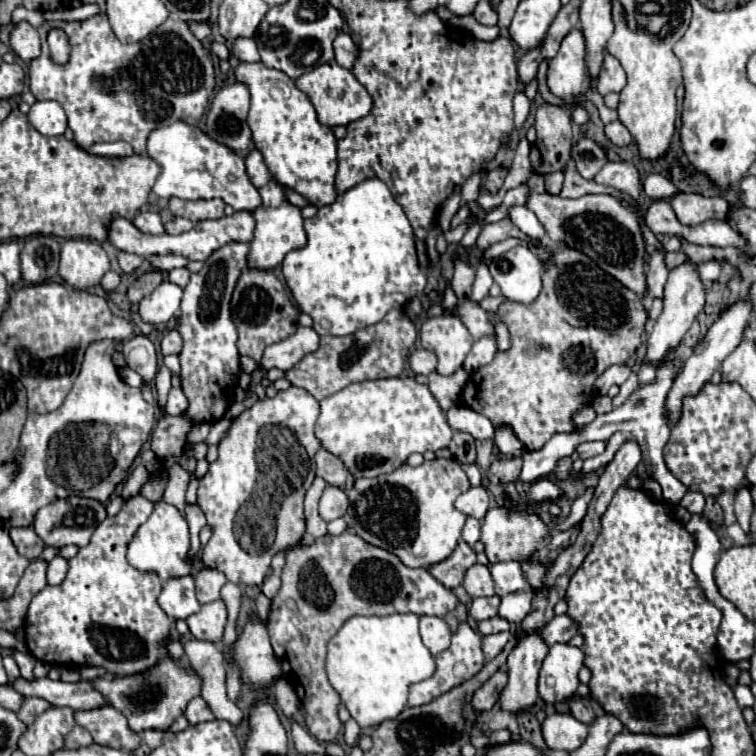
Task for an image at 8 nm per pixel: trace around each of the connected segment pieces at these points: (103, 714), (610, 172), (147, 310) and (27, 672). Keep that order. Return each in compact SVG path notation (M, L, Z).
M111 705L95 711L77 711L75 721L85 727L99 745L125 751L135 751L141 745L141 733L131 731L125 715Z
M607 161L605 167L595 175L593 181L601 183L601 185L615 187L615 189L619 189L623 193L629 193L631 197L639 199L639 189L641 189L641 185L639 185L639 173L629 163L623 163L623 161L611 163L611 161Z
M163 281L151 295L139 303L139 315L145 323L167 323L179 311L183 289L171 281Z
M13 653L13 659L17 661L17 665L19 665L19 669L21 669L21 677L23 677L23 679L27 679L27 681L35 679L35 675L33 675L35 659L33 659L31 655L27 655L27 653Z

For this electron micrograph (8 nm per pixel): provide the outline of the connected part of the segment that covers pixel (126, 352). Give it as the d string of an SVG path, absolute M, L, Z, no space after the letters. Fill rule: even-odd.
M135 335L129 341L123 341L123 357L129 369L137 371L143 379L153 381L157 375L157 353L155 345L145 335Z

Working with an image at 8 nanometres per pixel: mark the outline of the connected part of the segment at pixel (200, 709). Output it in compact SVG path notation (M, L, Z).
M195 697L195 699L187 705L185 717L187 717L187 721L189 721L191 725L197 725L197 723L215 719L215 715L211 715L211 709L207 707L207 703L205 703L201 697Z

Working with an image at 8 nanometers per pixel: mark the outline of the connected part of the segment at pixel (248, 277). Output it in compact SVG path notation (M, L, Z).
M245 267L231 299L231 317L239 331L239 353L259 361L265 347L287 339L297 329L299 309L291 303L283 283L275 277L273 271L261 271L257 267Z

